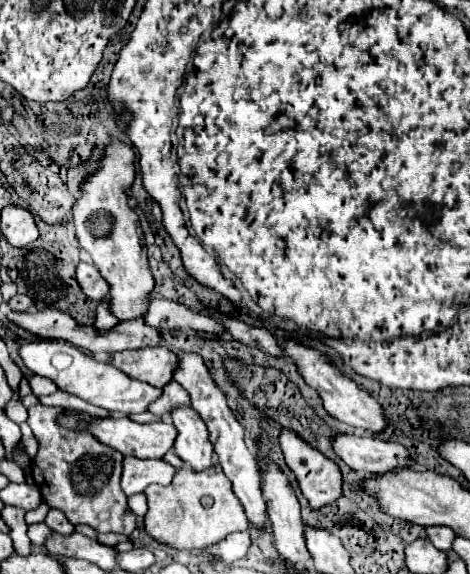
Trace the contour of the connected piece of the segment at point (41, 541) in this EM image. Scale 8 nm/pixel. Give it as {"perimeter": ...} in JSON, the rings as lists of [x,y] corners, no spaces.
{"perimeter":[[[36,523],[36,525],[30,525],[28,527],[28,537],[32,541],[32,545],[38,545],[38,547],[44,547],[46,541],[50,539],[50,535],[54,535],[56,531],[52,531],[46,523]]]}

